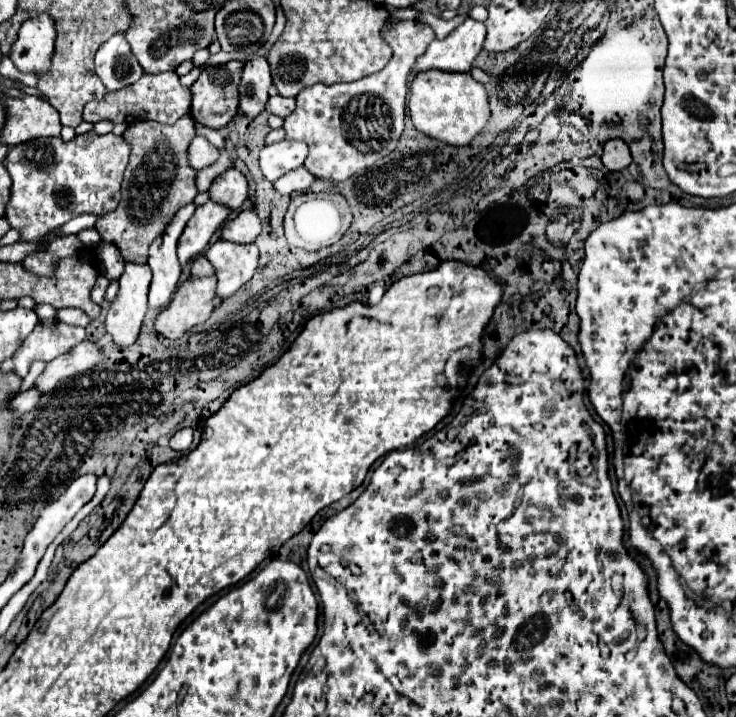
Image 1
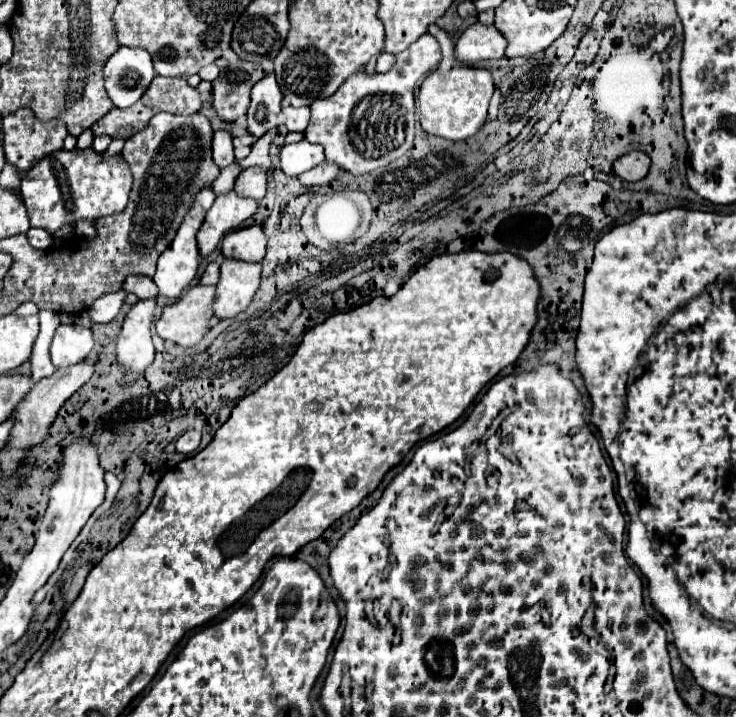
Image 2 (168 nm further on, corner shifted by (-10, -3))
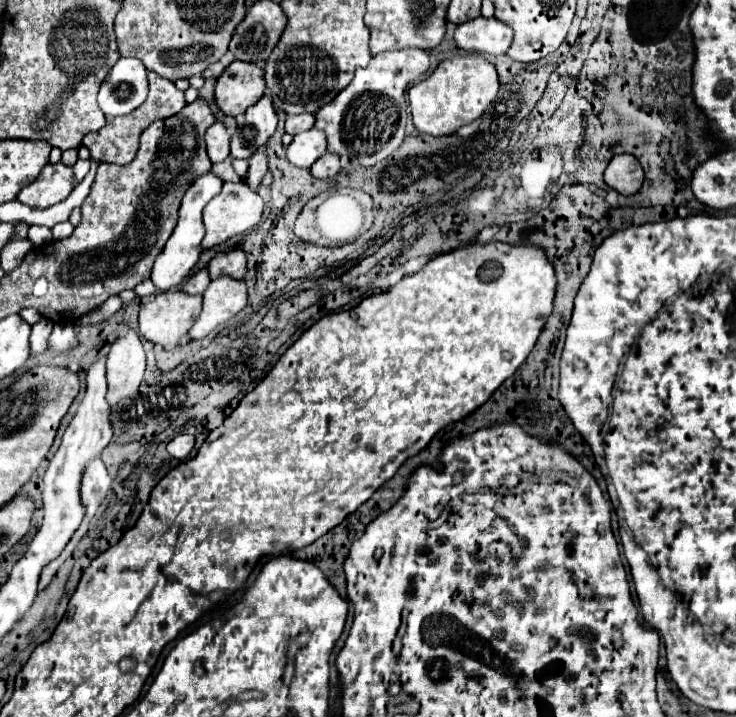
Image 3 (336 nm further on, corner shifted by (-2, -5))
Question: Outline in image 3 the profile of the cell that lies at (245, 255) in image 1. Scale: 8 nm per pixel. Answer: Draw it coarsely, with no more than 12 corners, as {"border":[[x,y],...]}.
{"border":[[228,275],[204,293],[188,331],[206,337],[246,307],[246,283]]}

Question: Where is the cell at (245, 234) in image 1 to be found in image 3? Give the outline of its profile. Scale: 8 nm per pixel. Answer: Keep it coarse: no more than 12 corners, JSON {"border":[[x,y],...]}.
{"border":[[220,251],[208,263],[210,277],[246,273],[246,253]]}

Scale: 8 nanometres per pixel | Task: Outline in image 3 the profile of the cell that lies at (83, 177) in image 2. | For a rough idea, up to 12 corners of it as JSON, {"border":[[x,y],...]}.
{"border":[[48,163],[18,193],[36,209],[64,201],[74,189],[72,167]]}

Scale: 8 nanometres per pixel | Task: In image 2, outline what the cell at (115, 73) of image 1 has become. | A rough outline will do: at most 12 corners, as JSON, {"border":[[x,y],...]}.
{"border":[[120,47],[104,67],[114,107],[134,105],[154,79],[144,49]]}

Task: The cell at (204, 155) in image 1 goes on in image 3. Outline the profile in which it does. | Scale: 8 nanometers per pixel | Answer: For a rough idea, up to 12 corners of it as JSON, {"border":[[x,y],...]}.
{"border":[[216,121],[206,131],[212,163],[230,155],[230,135]]}

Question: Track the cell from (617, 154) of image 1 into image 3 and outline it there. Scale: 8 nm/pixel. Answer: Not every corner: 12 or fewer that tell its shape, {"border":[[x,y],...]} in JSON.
{"border":[[616,155],[604,181],[622,195],[642,187],[644,171],[634,155]]}

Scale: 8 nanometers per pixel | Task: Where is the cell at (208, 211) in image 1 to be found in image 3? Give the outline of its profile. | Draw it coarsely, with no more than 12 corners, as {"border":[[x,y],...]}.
{"border":[[224,183],[204,207],[202,249],[258,225],[264,201]]}

